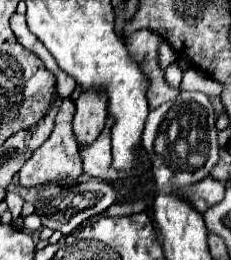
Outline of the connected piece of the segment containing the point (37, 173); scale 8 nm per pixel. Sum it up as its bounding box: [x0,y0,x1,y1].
[20,99,82,187]

